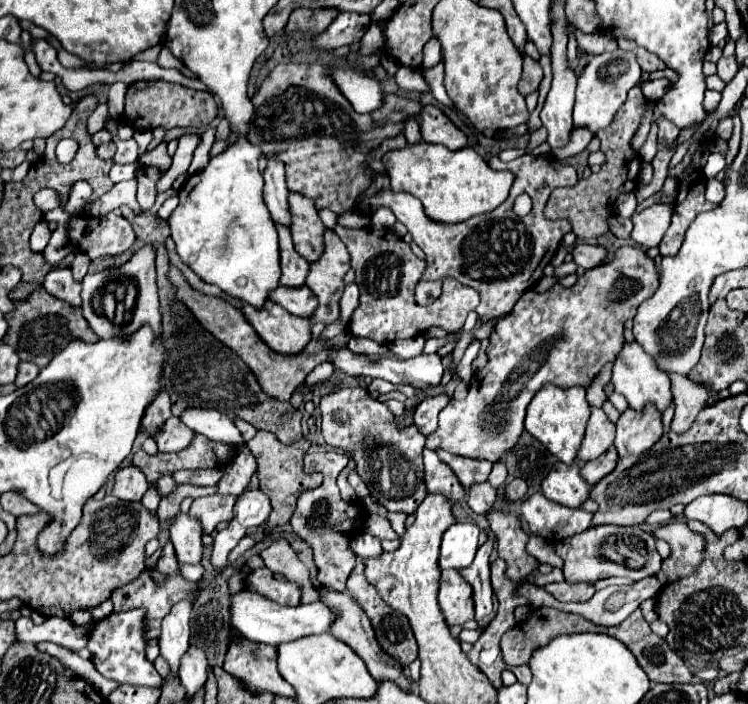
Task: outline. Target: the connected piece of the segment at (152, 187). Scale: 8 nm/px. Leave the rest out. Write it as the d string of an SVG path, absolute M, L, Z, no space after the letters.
M140 167L138 171L138 203L148 209L156 199L156 181L160 179L160 171L152 167Z

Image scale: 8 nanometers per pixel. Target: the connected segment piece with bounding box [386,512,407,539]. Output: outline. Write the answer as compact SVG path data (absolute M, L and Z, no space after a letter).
M389 512L386 517L388 517L388 521L392 523L394 531L398 533L398 539L401 539L404 535L404 523L406 522L407 515L404 513Z

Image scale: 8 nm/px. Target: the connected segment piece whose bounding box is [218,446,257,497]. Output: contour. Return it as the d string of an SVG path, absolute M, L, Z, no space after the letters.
M238 447L234 459L226 467L224 479L218 483L218 493L220 495L236 495L238 497L248 487L250 477L252 477L252 473L256 470L256 458L248 447Z

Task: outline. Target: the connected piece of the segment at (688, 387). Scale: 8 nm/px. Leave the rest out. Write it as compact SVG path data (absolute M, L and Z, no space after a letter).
M670 373L670 381L672 381L672 395L676 401L676 413L670 423L670 429L674 433L684 433L704 407L708 391L704 385L698 385L678 373Z

